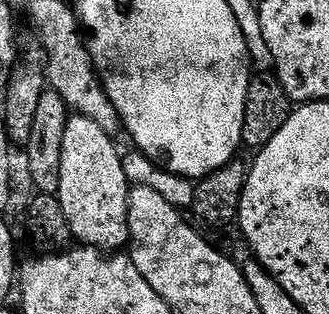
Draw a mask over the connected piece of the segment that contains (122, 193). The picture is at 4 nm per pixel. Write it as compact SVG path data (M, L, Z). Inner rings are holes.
M78 115L68 116L65 135L61 139L61 183L57 194L61 203L61 211L65 211L65 219L71 228L72 238L87 247L100 251L123 251L131 240L129 231L129 195L132 186L125 175L123 153L118 149L116 138L110 137L93 119L85 119Z

